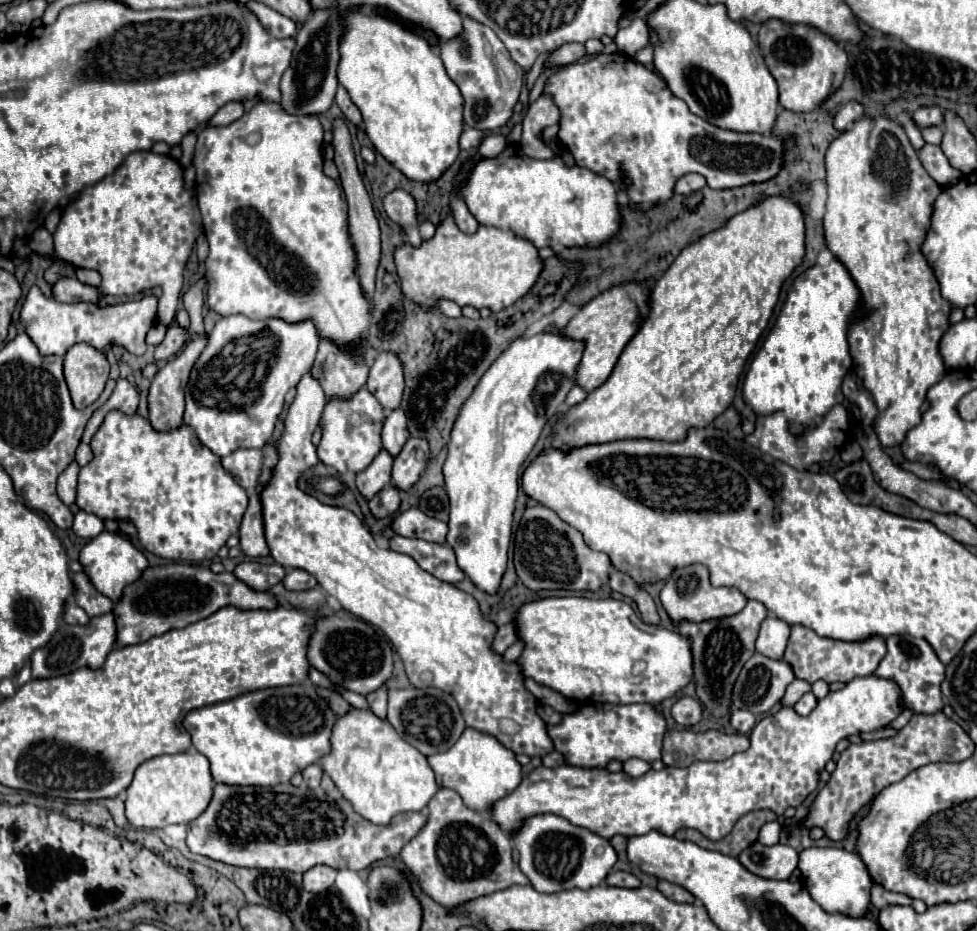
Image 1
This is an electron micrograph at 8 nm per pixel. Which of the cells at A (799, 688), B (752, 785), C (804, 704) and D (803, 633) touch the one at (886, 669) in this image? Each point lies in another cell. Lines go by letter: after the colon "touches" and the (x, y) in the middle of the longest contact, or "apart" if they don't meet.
A: apart
B: touches (896, 683)
C: apart
D: touches (883, 657)

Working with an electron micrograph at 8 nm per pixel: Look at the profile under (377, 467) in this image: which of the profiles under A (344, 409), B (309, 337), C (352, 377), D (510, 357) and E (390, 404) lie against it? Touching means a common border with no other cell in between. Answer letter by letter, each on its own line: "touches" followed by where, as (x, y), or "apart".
A: touches (369, 463)
B: apart
C: apart
D: apart
E: apart

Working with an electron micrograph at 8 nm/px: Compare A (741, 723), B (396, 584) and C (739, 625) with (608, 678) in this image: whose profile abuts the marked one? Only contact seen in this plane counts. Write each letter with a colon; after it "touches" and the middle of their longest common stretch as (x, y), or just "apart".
A: apart
B: touches (520, 669)
C: touches (691, 653)

